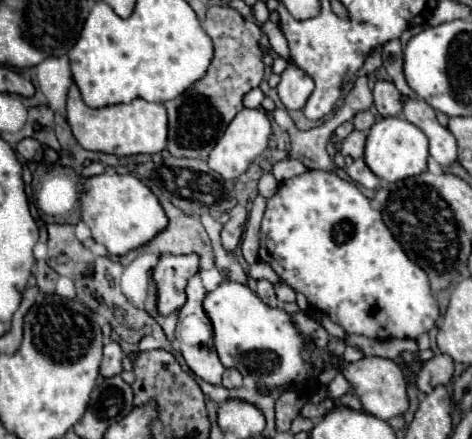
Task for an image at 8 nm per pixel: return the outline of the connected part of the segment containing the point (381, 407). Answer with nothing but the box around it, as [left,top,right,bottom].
[344,357,408,421]

